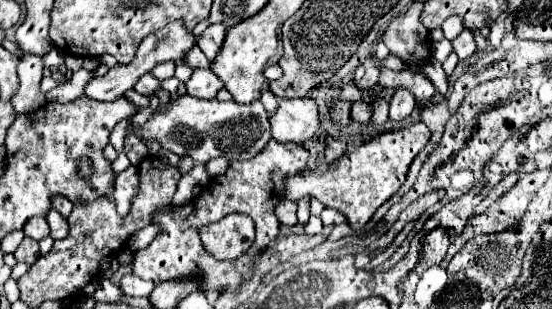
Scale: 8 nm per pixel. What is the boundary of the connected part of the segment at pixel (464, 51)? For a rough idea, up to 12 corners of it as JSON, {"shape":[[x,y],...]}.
{"shape":[[470,29],[452,41],[460,59],[476,51],[476,41]]}

